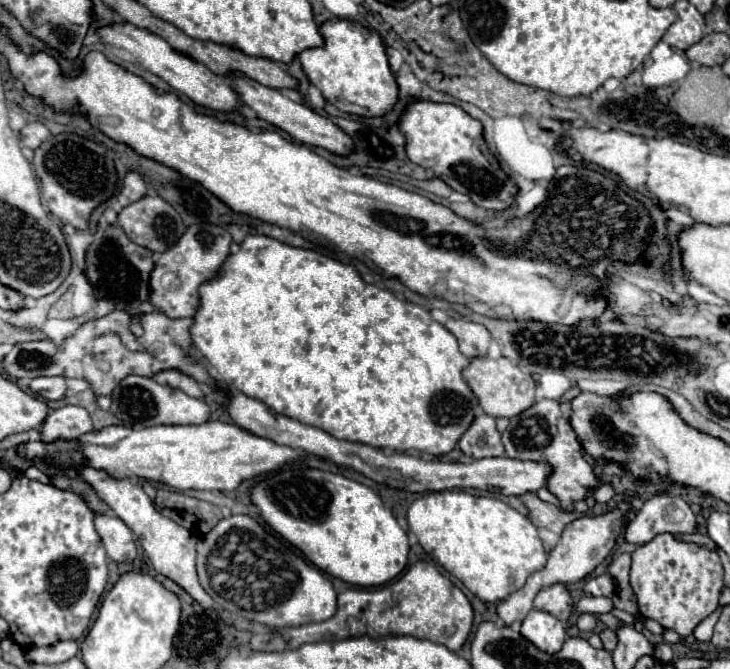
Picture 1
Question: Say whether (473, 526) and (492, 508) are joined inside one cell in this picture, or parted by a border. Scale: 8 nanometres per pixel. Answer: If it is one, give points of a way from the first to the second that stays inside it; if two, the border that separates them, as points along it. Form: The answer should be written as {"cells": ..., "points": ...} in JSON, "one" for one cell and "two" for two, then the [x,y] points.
{"cells":"one","points":[[481,521]]}

